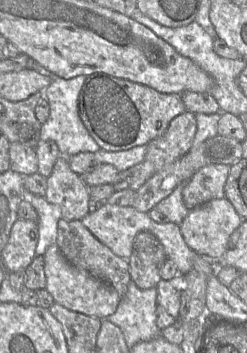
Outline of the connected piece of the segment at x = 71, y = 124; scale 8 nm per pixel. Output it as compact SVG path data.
M39 67L39 72L51 78L50 85L44 90L45 98L50 107L50 115L42 124L40 140L55 142L61 155L67 158L80 152L96 153L99 151L99 145L90 136L82 123L78 112L79 94L86 80L86 76L80 75L71 79L63 79L53 76L43 67Z

